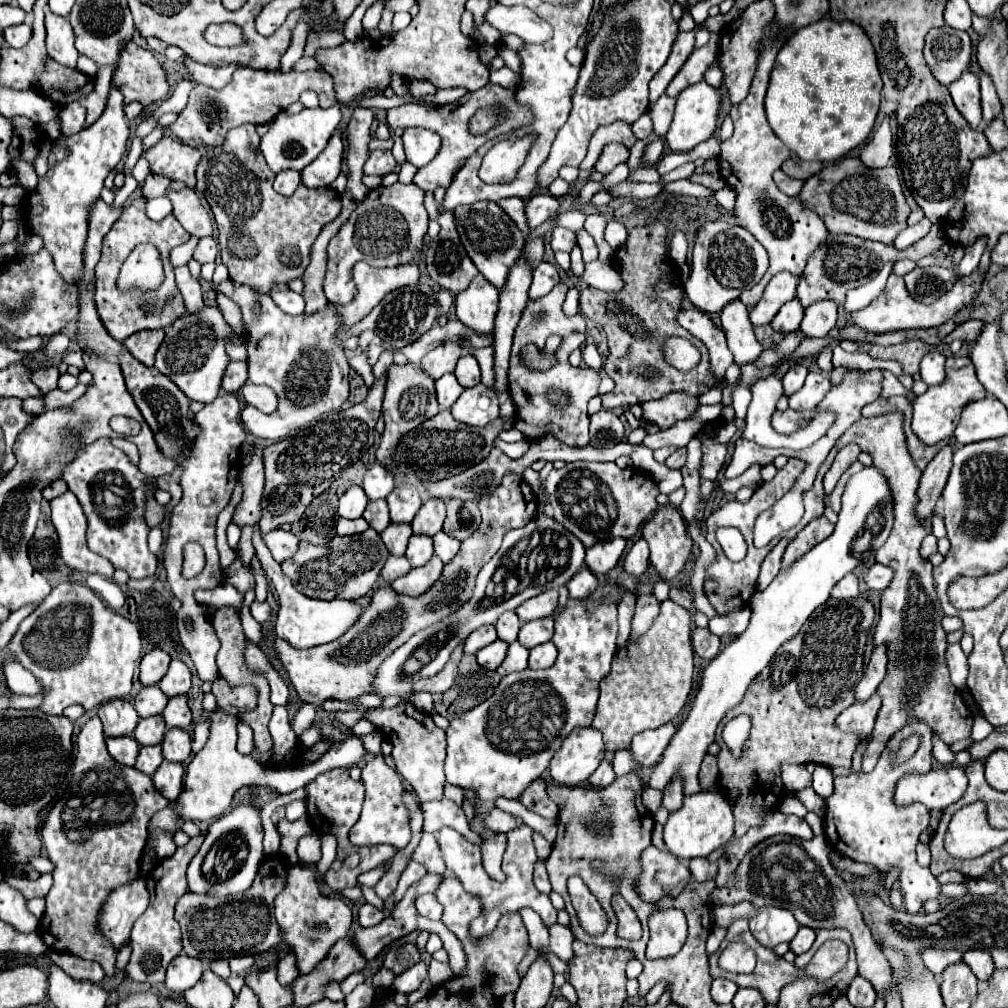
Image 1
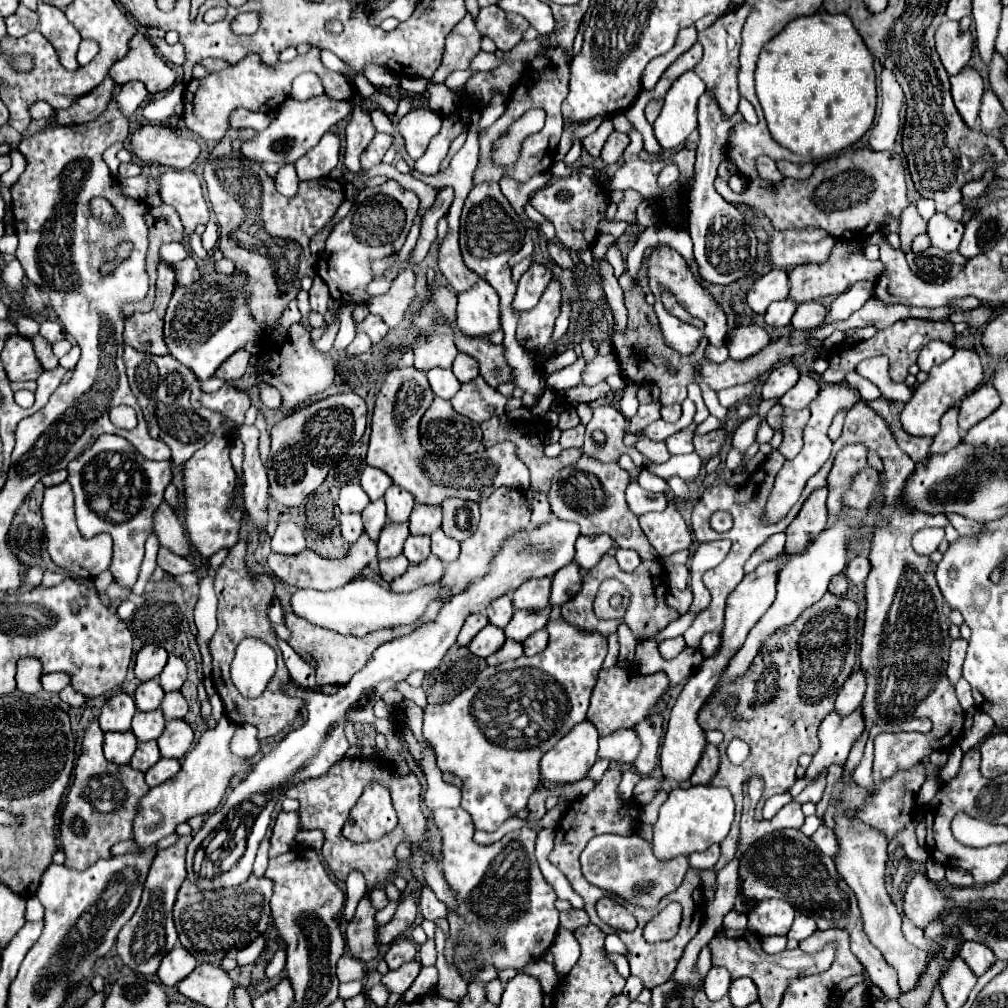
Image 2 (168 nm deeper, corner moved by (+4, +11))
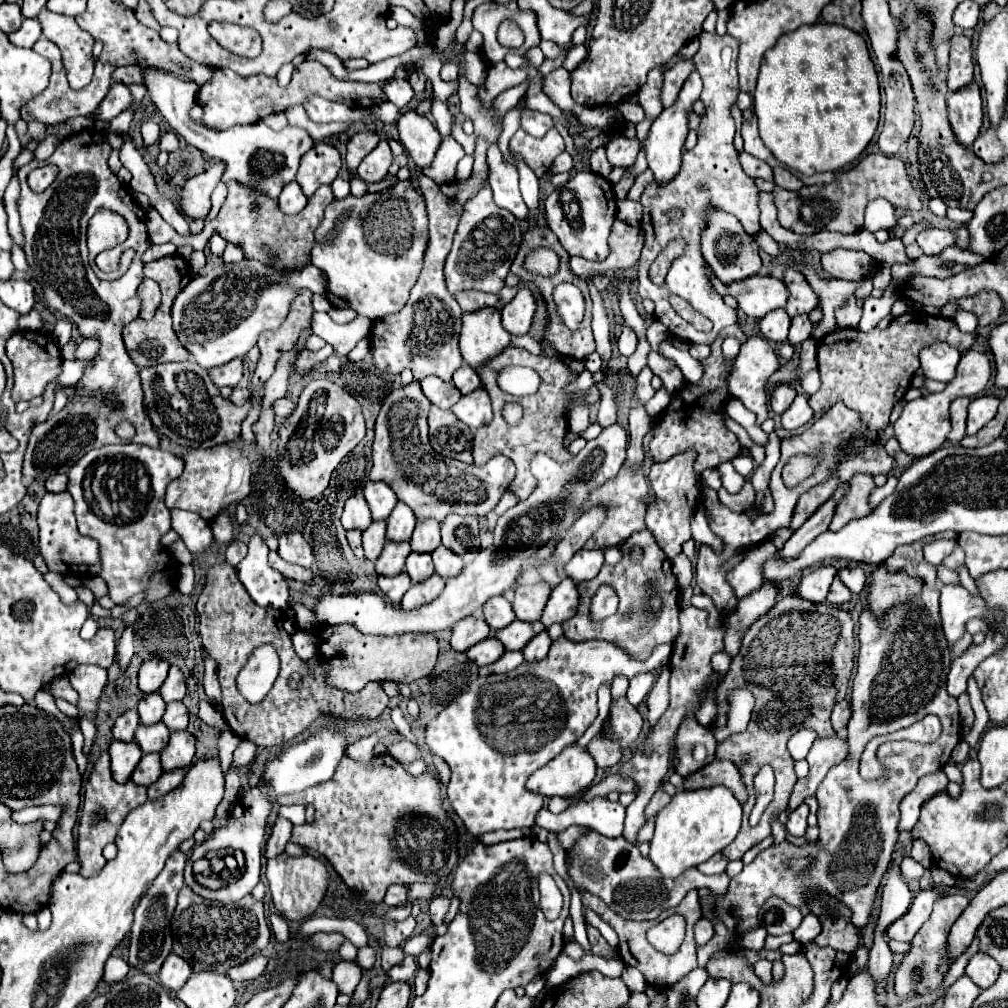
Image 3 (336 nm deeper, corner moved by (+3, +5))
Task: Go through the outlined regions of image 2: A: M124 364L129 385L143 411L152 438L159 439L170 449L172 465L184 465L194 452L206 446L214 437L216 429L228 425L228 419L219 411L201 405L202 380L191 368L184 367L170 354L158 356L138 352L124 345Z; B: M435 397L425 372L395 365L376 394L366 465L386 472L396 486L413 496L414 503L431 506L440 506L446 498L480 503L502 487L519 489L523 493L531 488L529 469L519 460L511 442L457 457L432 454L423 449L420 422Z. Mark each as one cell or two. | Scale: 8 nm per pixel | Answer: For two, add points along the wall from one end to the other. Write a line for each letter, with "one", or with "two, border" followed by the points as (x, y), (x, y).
A: one
B: one

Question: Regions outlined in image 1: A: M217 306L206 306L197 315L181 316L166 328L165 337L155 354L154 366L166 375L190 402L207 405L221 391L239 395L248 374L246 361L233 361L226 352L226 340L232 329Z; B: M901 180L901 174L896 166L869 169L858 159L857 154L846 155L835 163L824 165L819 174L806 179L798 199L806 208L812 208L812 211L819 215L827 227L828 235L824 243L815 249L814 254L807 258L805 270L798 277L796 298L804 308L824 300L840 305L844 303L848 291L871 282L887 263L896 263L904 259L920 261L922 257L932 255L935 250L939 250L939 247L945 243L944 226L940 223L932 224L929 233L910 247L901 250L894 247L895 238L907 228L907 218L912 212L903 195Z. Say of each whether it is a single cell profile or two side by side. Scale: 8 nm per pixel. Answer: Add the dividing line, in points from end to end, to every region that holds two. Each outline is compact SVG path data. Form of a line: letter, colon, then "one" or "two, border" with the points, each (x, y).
A: two, border (230, 360), (222, 374), (221, 390)
B: two, border (828, 232), (849, 233), (893, 246)

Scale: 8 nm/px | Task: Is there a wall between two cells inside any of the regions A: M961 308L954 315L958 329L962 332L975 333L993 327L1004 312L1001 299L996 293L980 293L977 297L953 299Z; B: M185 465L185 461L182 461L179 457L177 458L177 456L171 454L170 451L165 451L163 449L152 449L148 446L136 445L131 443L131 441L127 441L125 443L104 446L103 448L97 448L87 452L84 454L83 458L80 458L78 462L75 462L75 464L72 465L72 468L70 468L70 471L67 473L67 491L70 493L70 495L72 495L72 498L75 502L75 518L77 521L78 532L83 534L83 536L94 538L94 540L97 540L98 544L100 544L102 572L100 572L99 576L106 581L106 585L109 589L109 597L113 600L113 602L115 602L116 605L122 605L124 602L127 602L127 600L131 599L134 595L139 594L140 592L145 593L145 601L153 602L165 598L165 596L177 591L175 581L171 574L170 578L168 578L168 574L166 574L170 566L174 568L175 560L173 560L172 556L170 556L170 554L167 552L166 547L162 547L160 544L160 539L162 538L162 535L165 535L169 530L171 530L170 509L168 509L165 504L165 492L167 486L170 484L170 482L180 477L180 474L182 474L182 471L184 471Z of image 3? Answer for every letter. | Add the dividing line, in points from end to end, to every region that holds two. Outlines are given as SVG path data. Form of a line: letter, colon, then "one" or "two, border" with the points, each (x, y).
A: two, border (961, 309), (970, 311), (975, 316), (978, 329)
B: one

